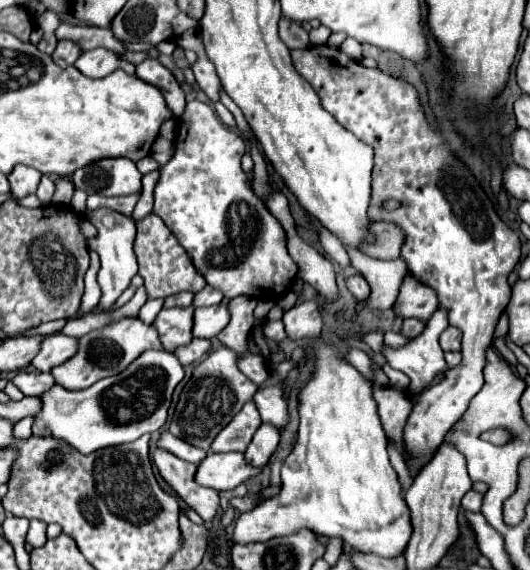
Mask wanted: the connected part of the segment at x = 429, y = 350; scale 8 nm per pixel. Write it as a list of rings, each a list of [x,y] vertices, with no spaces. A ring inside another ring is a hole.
[[[437,309],[437,311],[433,313],[429,325],[425,327],[425,331],[423,331],[417,339],[409,341],[409,343],[403,345],[403,347],[395,347],[395,349],[383,345],[383,355],[385,355],[387,363],[389,363],[393,369],[403,371],[403,373],[411,379],[409,391],[411,391],[413,395],[417,395],[417,393],[421,393],[425,387],[429,387],[431,381],[435,379],[435,375],[447,371],[447,363],[445,363],[445,359],[443,359],[443,349],[441,349],[441,345],[439,345],[439,335],[441,335],[447,327],[449,327],[449,321],[447,321],[445,311]]]

